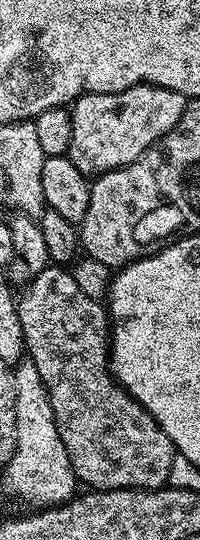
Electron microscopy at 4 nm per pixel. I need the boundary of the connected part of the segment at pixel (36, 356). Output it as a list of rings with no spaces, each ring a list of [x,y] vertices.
[[[62,266],[46,267],[21,292],[16,303],[22,342],[29,360],[36,370],[40,370],[40,378],[46,384],[52,414],[56,418],[60,438],[64,438],[64,450],[68,450],[74,475],[90,490],[167,487],[169,471],[176,455],[174,444],[168,434],[160,430],[152,414],[122,389],[110,371],[110,318],[103,301],[88,298],[88,294],[76,286],[73,271]]]

